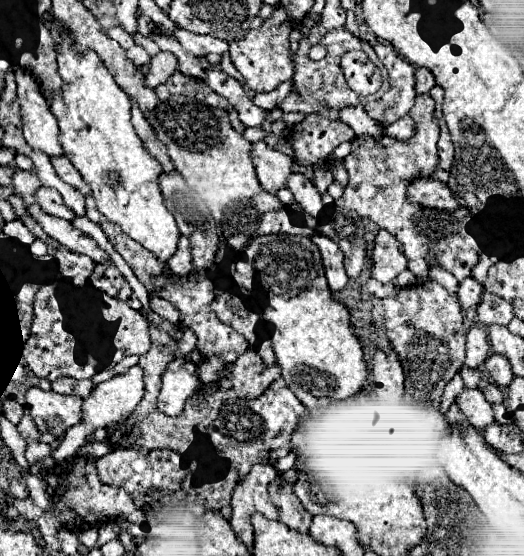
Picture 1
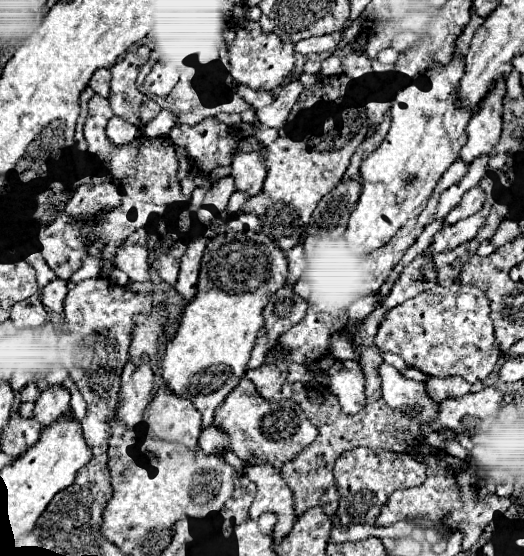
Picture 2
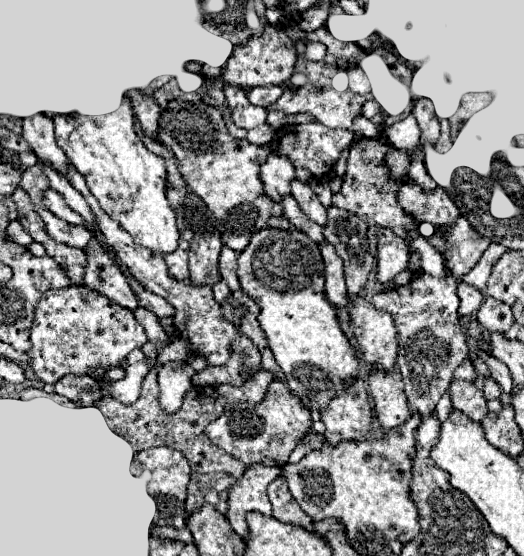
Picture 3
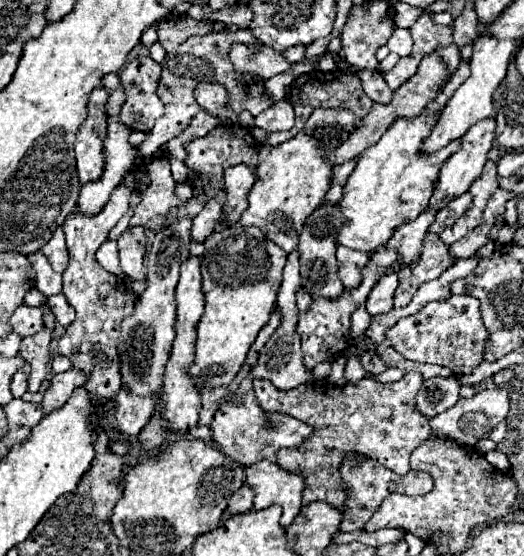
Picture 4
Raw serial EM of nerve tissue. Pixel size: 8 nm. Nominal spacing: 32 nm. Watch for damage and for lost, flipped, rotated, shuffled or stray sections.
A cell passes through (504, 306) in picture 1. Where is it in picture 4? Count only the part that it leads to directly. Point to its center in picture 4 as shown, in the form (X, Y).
(27, 320)

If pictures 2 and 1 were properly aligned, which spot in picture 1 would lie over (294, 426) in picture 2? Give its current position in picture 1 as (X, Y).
(229, 426)

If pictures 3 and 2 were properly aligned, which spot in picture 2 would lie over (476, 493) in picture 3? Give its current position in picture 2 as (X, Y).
(47, 493)

